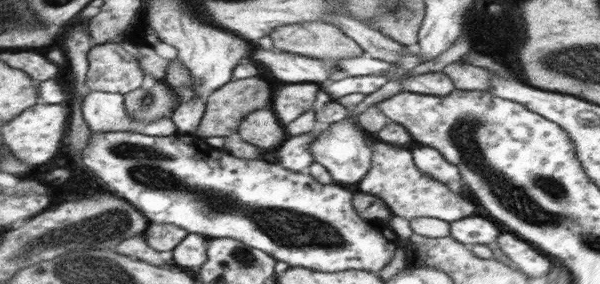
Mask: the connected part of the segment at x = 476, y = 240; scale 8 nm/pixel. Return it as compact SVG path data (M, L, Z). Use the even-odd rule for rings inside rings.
M476 214L450 224L450 236L466 245L488 245L496 241L497 235L499 235L499 229L491 221L483 219L483 215Z

